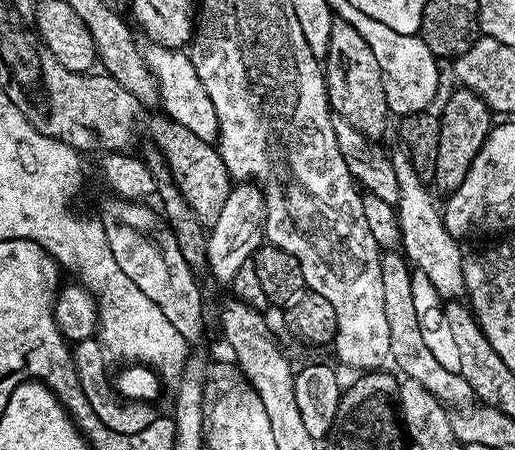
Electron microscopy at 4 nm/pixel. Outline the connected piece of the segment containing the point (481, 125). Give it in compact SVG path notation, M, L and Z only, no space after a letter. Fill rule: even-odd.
M455 87L451 98L443 105L443 113L438 114L439 142L437 143L437 167L435 168L434 188L440 189L443 195L454 193L461 183L465 183L465 175L469 175L469 167L473 159L487 142L487 136L493 128L492 110L487 108L478 95L471 89Z

